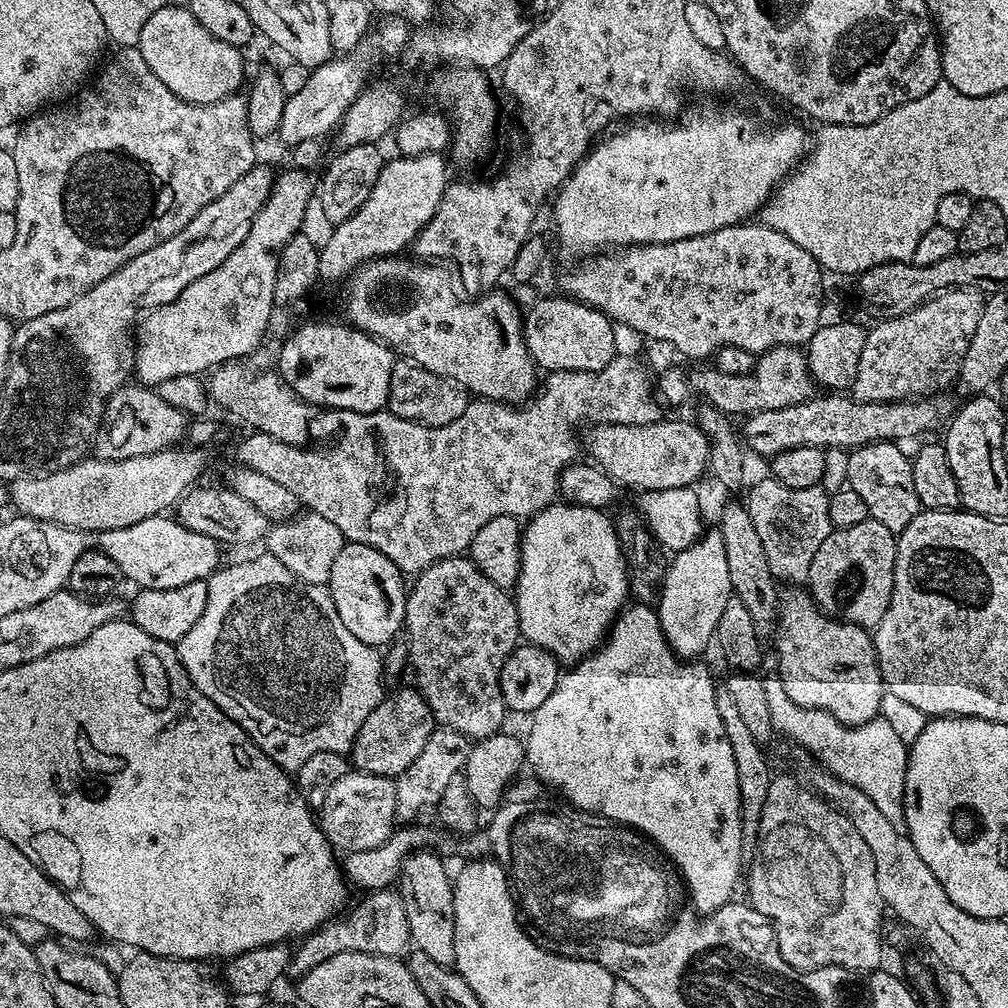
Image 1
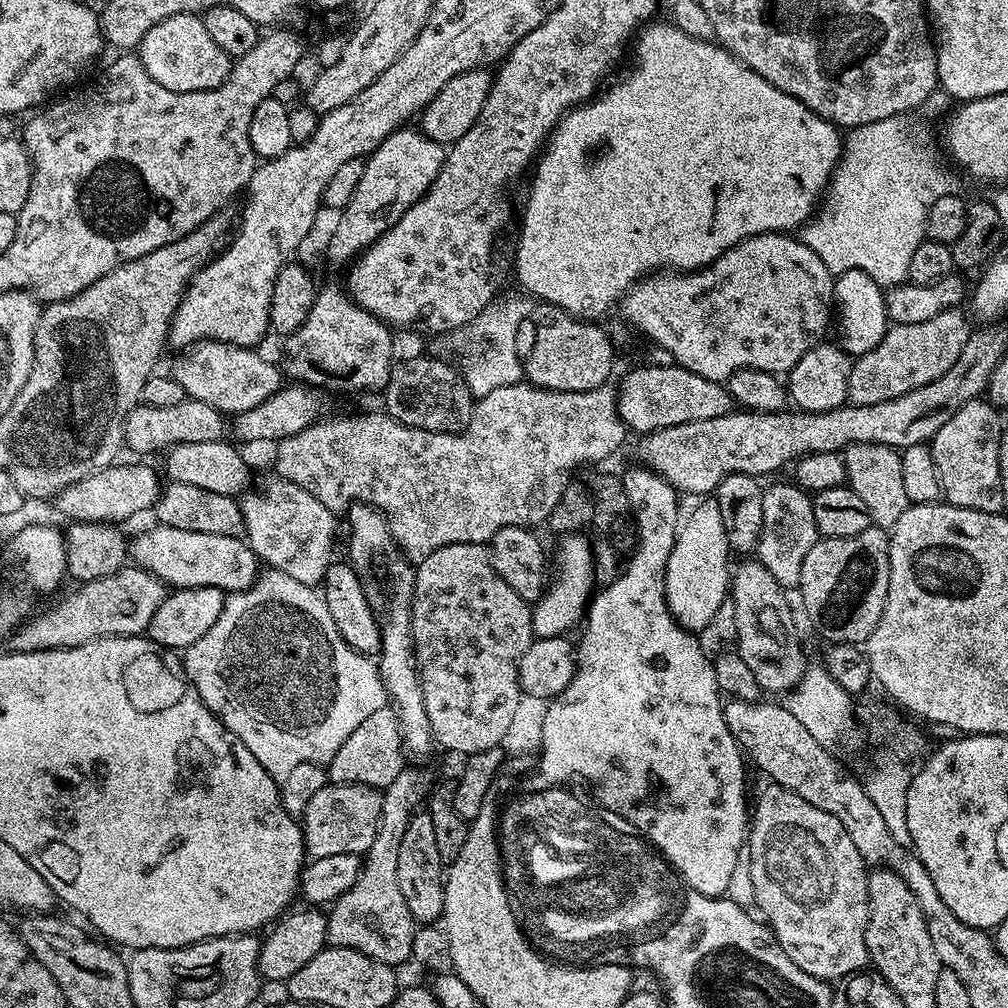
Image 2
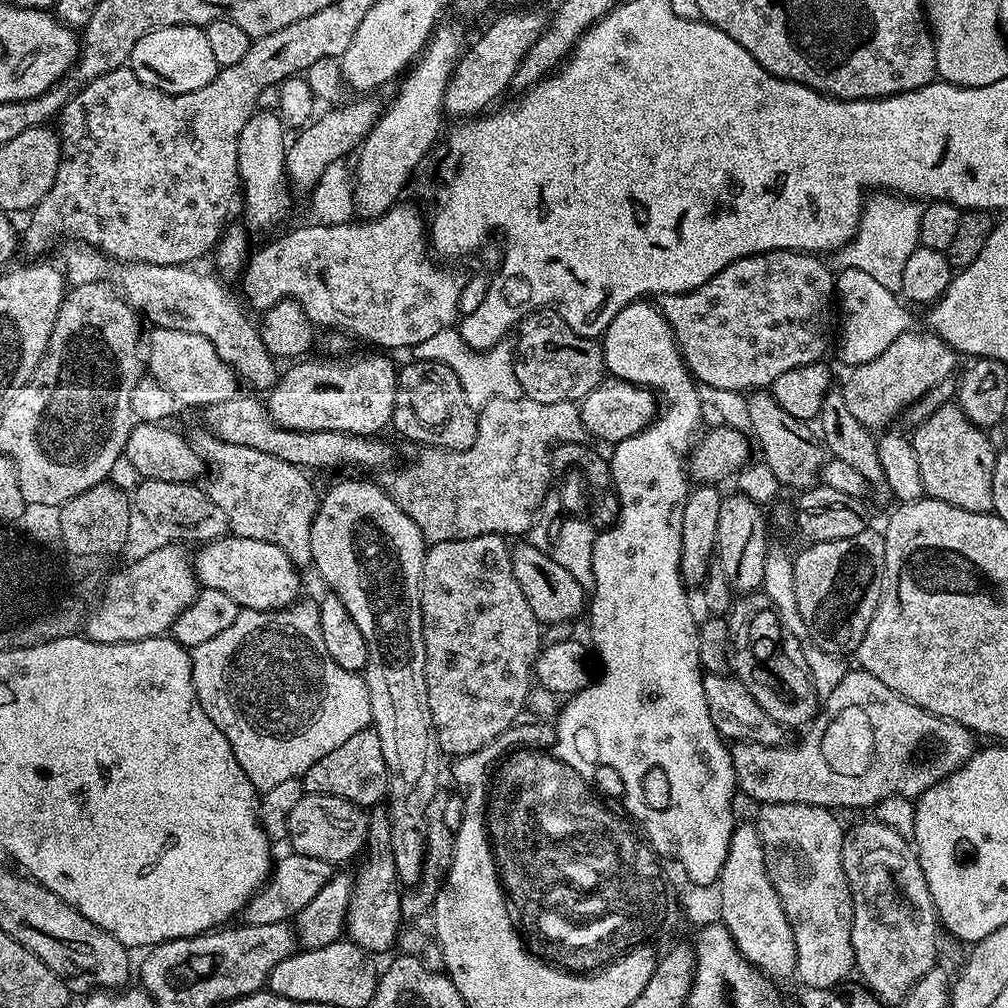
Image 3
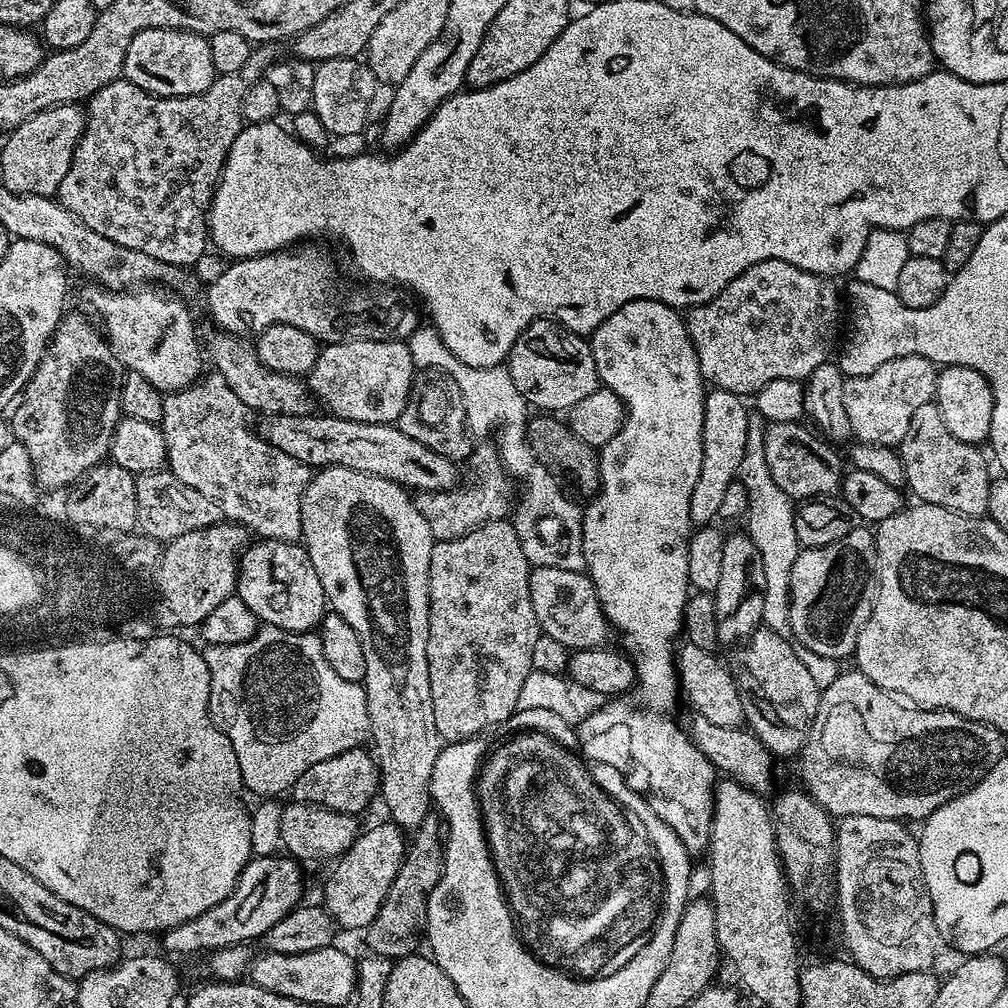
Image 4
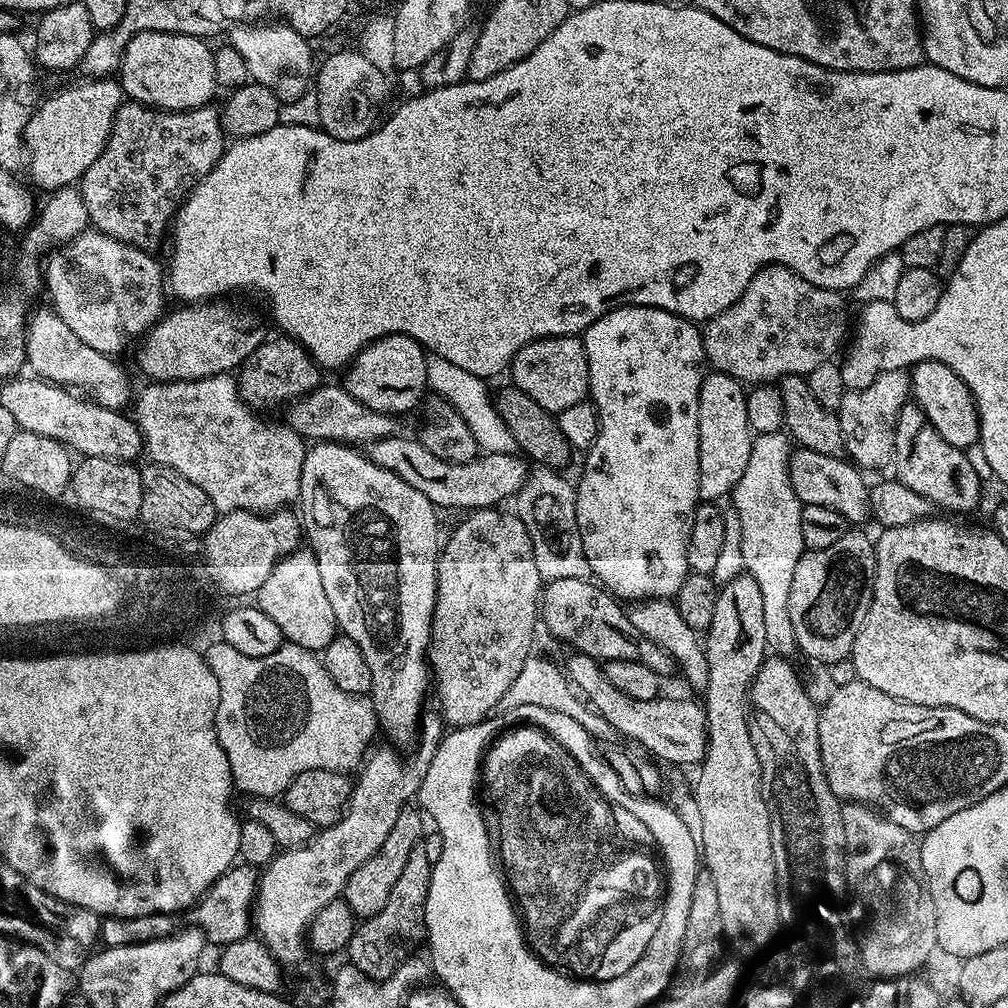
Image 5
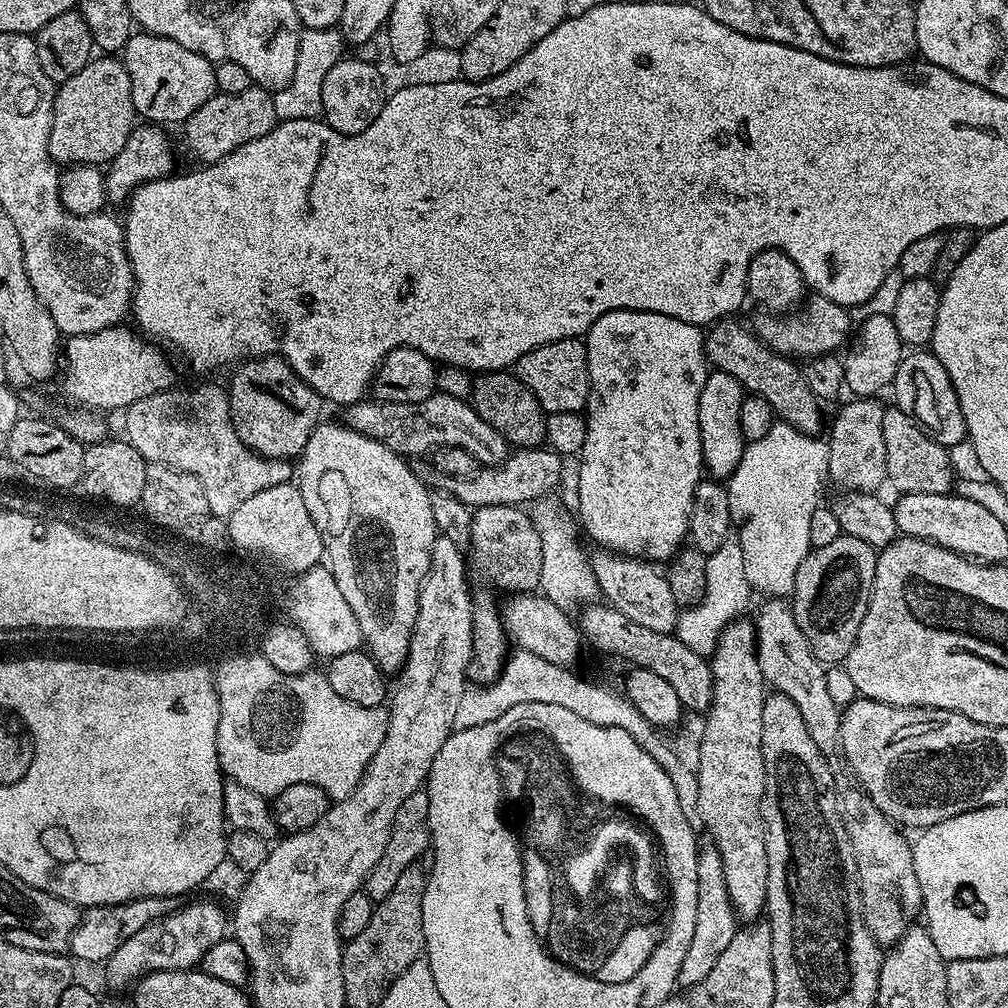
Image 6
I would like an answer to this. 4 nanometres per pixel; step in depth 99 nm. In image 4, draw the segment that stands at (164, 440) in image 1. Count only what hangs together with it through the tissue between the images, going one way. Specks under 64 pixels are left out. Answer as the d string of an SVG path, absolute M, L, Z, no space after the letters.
M313 414L311 416L265 416L259 417L258 431L265 440L270 442L270 446L278 446L278 450L282 450L286 454L290 454L290 458L298 458L298 462L302 462L310 469L319 470L321 468L333 468L334 466L346 466L350 470L358 470L362 474L374 474L378 478L386 478L395 484L401 484L403 488L415 490L417 493L422 492L446 492L449 488L457 487L456 480L457 465L450 458L446 458L442 454L438 454L434 450L430 450L430 446L422 446L422 442L417 442L415 438L410 438L410 434L402 434L402 430L396 424L375 424L374 422L350 422L346 418L338 418L331 414Z

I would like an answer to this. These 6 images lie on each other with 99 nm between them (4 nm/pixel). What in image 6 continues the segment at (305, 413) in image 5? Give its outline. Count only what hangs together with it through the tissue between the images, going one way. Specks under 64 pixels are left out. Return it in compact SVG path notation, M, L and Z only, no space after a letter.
M437 391L417 404L365 398L357 404L347 405L343 412L342 420L347 427L382 442L382 446L405 458L424 458L427 452L432 454L441 448L461 448L474 454L481 465L491 466L510 455L508 441L472 409L467 399L445 392Z

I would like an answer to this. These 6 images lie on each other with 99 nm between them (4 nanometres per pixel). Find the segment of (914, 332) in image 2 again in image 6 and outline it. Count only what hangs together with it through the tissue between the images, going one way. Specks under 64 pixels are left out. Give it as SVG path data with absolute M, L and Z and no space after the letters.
M852 398L849 404L840 408L836 417L831 417L832 433L826 436L828 441L828 474L831 483L844 488L845 493L855 494L877 491L876 487L888 479L886 470L886 442L882 442L882 414L885 405L876 398Z

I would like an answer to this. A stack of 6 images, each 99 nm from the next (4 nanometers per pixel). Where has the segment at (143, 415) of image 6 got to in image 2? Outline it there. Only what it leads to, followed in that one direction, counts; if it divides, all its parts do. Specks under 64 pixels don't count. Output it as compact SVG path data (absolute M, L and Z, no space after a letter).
M277 475L271 479L261 492L249 490L240 500L246 543L261 565L277 568L303 584L319 585L334 562L332 543L336 540L337 513L322 506L302 486L294 486L294 482Z

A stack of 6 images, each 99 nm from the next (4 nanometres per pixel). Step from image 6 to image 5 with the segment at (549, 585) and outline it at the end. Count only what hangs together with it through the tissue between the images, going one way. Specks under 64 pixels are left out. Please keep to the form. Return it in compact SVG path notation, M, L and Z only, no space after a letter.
M537 467L514 497L515 515L519 516L530 534L534 563L544 582L575 576L587 577L590 573L590 562L582 550L582 534L576 517L576 489L573 481L560 475L564 474L551 468Z

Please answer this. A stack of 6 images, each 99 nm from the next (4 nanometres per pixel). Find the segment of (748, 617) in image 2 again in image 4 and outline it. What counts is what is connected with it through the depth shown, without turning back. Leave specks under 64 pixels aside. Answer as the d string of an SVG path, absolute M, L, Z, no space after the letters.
M761 626L748 637L739 649L741 652L737 654L736 661L730 664L730 671L741 693L747 694L743 697L747 727L756 733L756 737L776 758L795 757L804 747L822 691L815 676L810 674L805 657L799 656L791 643L793 641L787 635Z

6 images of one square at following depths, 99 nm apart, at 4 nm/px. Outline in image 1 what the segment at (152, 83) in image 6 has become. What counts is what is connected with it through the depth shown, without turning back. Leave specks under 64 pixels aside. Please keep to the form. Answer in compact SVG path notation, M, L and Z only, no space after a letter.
M187 6L159 8L142 26L138 45L146 66L154 70L154 75L178 98L195 104L218 102L227 96L237 95L245 87L244 55L241 49L230 46L214 38L210 30L198 23L198 18L190 14Z

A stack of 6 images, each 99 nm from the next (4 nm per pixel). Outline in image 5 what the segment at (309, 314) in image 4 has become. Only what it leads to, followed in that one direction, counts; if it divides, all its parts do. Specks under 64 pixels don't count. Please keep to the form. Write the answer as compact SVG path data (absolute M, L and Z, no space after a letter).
M192 302L180 306L177 312L169 311L159 322L148 329L139 341L140 353L136 360L140 363L140 372L152 382L170 380L197 380L206 376L222 376L239 369L245 358L254 354L265 340L266 332L260 329L260 320L252 312L232 312L228 304L221 302Z

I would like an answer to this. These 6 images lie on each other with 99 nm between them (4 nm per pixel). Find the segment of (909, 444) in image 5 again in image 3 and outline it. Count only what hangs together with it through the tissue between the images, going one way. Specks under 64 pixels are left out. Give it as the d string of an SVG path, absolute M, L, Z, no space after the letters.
M956 402L942 405L930 419L922 422L913 432L916 433L911 433L910 439L914 446L914 454L918 454L918 470L922 470L925 497L941 500L962 510L992 512L994 493L990 485L994 483L992 471L998 448L997 445L992 445L992 440L988 437L991 435L977 424L972 424Z

